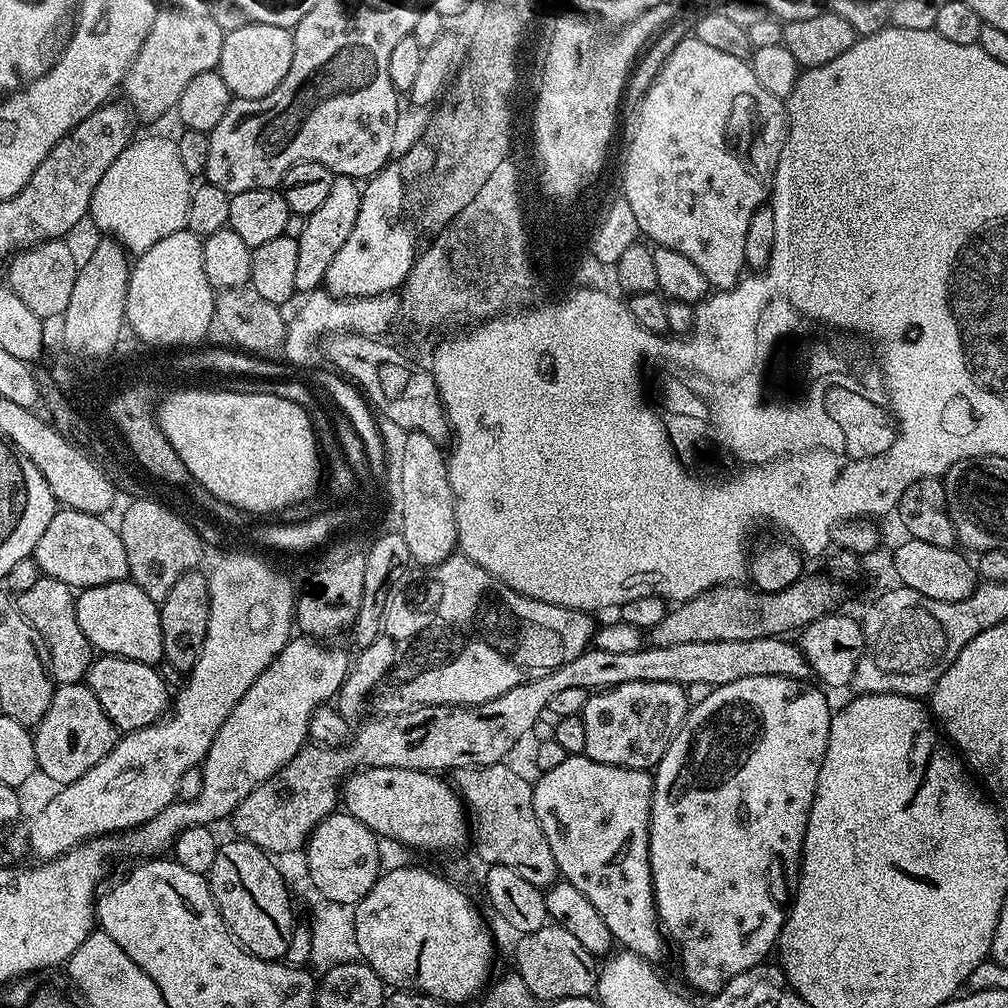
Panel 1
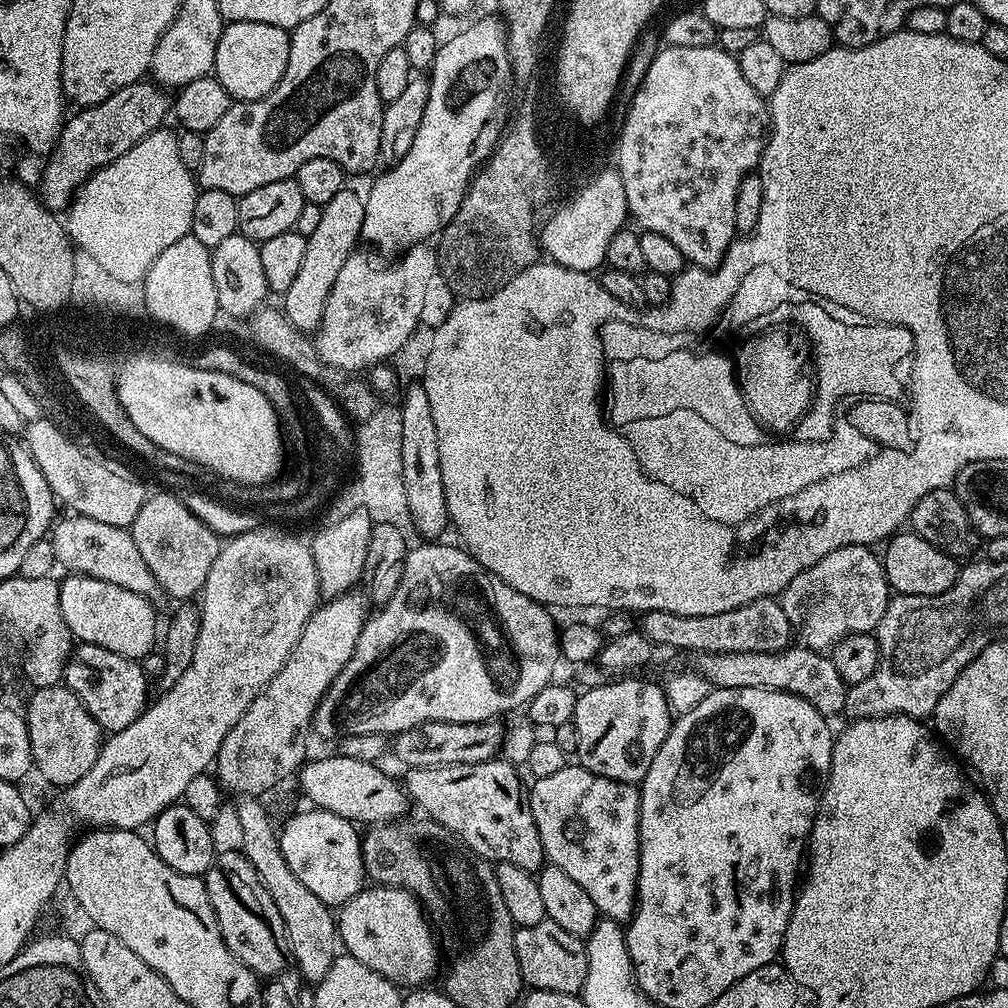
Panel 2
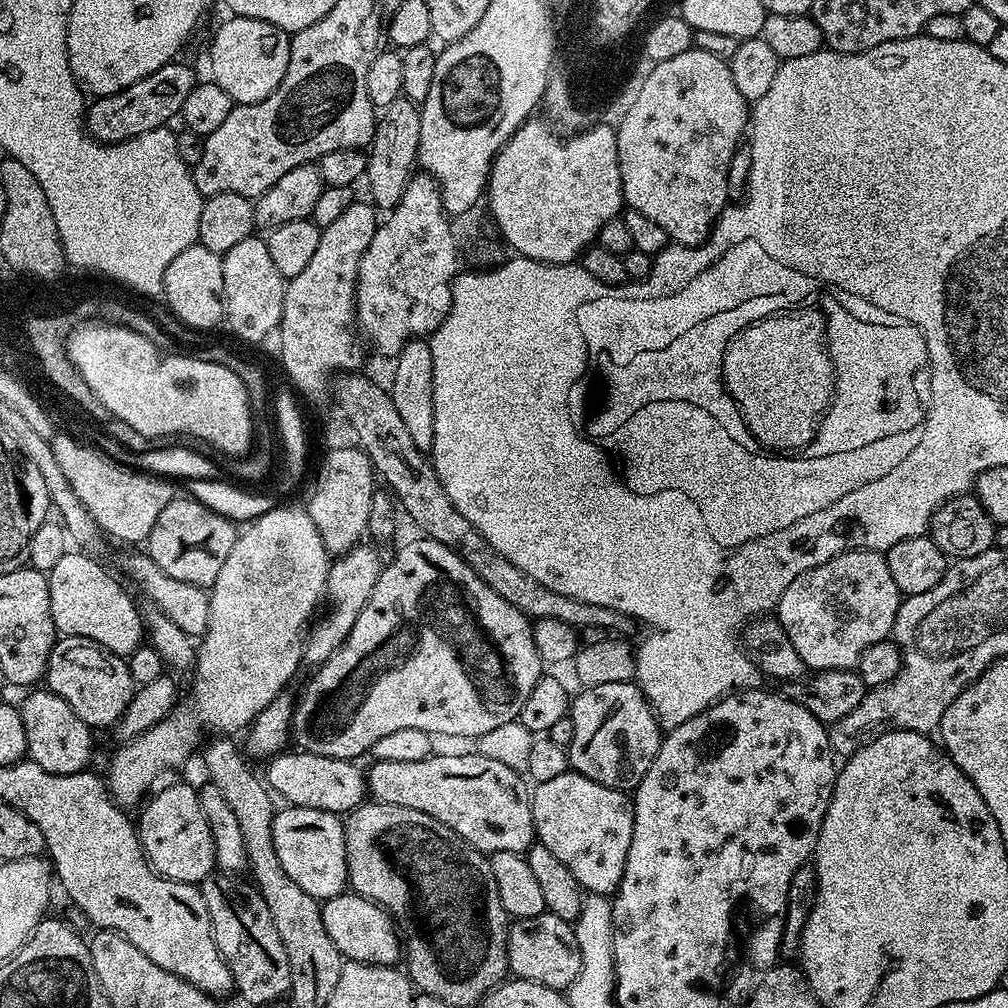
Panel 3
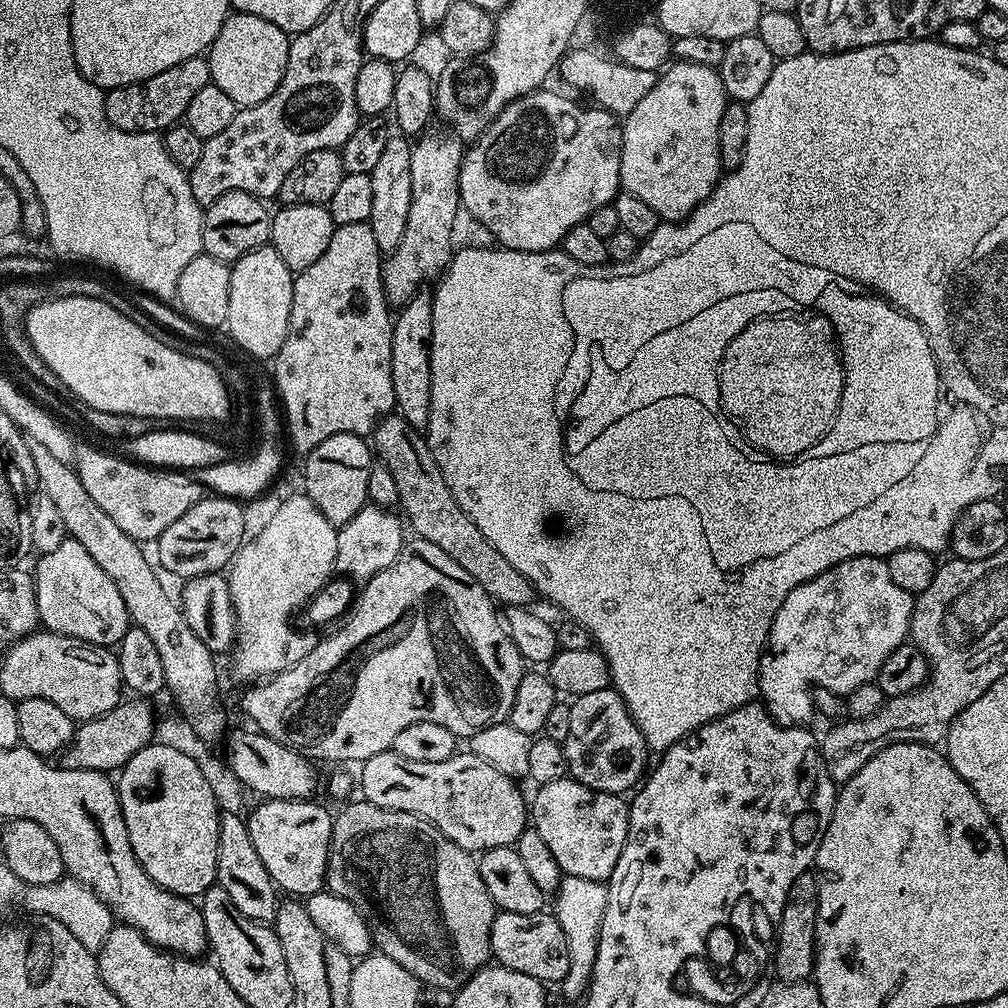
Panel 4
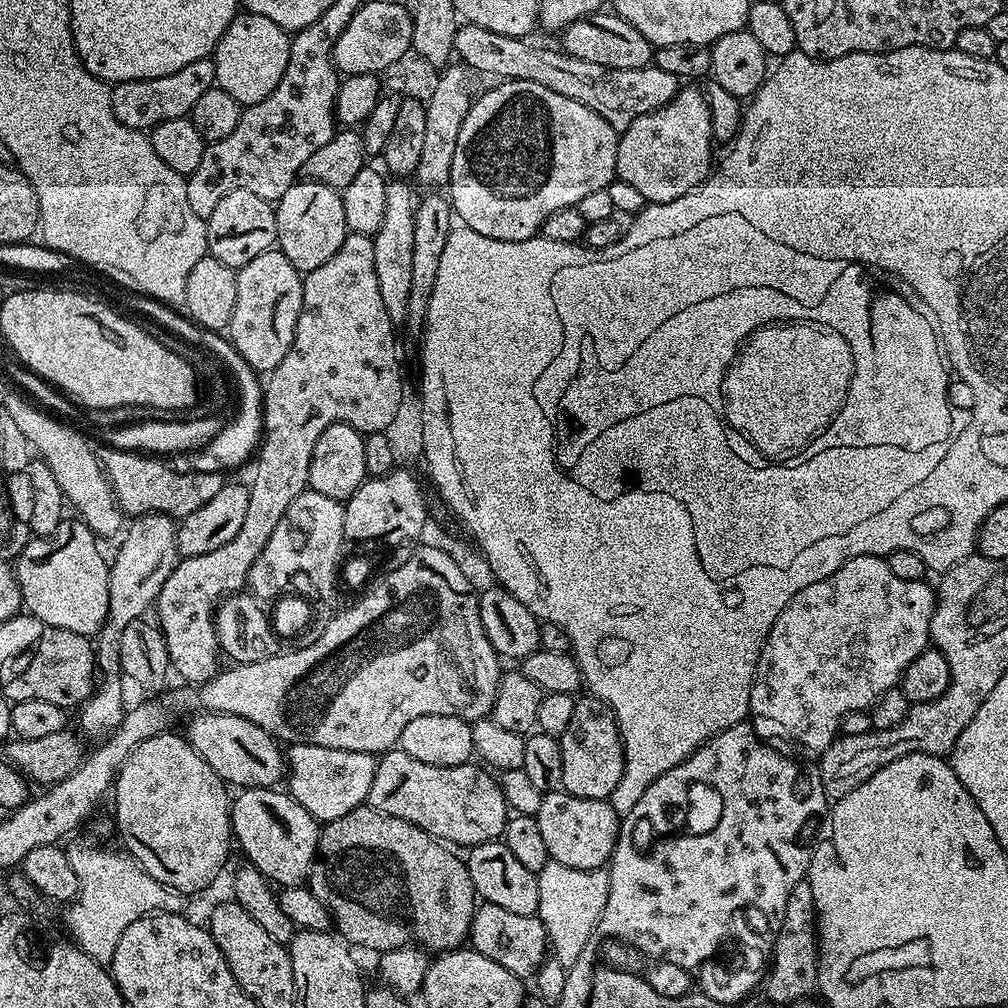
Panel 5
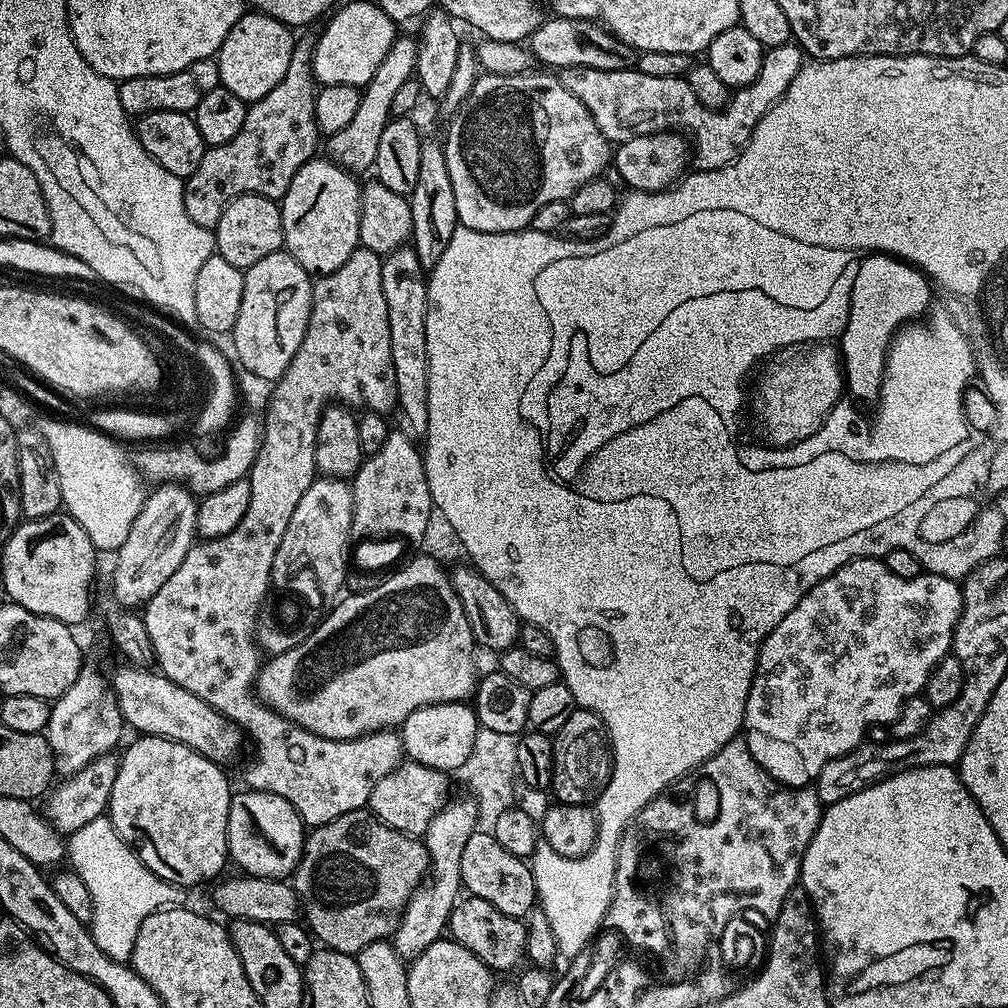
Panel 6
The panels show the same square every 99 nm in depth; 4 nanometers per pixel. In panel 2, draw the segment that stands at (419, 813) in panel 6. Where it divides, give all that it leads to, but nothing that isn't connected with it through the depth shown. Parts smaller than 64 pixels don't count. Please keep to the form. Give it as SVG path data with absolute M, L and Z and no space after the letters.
M493 758L486 762L470 762L469 764L443 764L442 766L430 766L429 768L408 768L407 771L405 771L405 776L402 776L402 787L406 793L407 799L414 802L414 804L416 800L417 806L424 811L421 813L423 813L427 819L434 820L436 823L443 824L444 827L449 828L471 852L476 852L480 857L489 862L513 864L522 870L536 874L544 867L546 857L544 854L544 847L542 846L542 838L538 834L538 826L534 822L532 811L530 810L530 806L526 799L525 785L524 788L520 785L520 776L516 772L519 772L517 765L508 763L504 758Z

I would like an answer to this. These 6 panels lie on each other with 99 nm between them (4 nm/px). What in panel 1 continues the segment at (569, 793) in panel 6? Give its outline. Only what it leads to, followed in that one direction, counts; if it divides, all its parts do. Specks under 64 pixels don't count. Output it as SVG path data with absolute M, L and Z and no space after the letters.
M626 682L593 691L582 713L586 726L583 755L610 766L655 769L689 711L687 691L670 682Z

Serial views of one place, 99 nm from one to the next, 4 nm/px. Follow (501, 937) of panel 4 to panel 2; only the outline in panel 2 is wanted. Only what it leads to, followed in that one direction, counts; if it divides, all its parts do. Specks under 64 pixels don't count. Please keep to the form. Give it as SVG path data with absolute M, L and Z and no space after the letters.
M545 919L538 926L516 928L512 937L518 954L518 966L525 985L532 990L579 993L588 973L588 950L585 941L574 934L566 934L562 926Z

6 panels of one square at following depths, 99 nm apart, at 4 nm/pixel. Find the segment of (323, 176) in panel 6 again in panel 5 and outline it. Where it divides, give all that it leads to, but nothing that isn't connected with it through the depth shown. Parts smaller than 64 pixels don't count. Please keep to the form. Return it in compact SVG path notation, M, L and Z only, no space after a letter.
M304 178L292 184L290 190L286 190L286 194L282 194L282 198L275 201L274 207L278 250L302 274L307 274L310 270L318 270L322 262L334 258L334 254L338 254L338 246L342 246L342 242L349 234L341 193L328 184L321 184L319 180Z

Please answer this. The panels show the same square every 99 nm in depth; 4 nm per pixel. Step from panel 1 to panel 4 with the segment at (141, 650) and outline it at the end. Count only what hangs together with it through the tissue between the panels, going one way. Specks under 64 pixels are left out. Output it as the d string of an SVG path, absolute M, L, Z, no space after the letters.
M69 538L39 559L34 579L40 624L49 632L73 636L87 644L118 645L130 627L126 602L122 602L122 594L118 594L118 586L110 582L106 570L86 554L82 542Z

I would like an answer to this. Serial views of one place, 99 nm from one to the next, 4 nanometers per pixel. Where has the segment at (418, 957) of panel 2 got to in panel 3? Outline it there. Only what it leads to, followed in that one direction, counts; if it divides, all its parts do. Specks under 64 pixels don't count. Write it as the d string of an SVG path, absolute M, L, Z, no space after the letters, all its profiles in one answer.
M341 894L332 900L323 901L320 913L322 926L326 926L326 934L330 934L330 942L338 946L345 961L392 966L401 959L402 940L398 929L392 917L373 900L355 894Z

